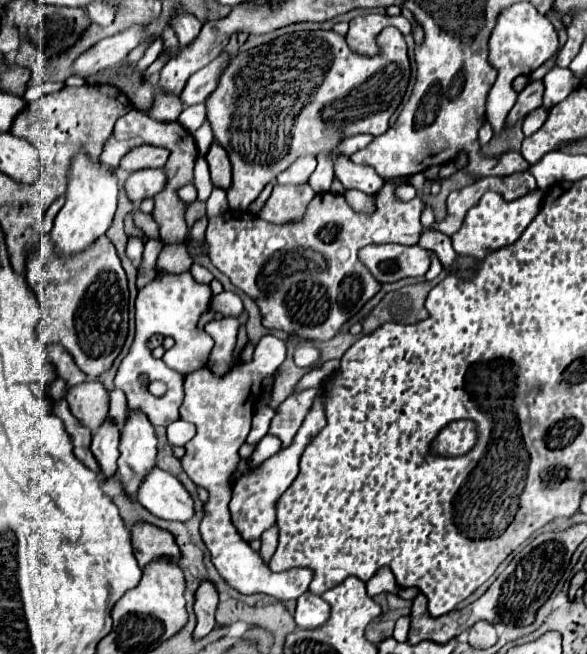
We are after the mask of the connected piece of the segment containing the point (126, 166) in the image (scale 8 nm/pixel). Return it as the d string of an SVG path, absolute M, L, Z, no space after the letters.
M137 146L133 150L129 150L123 158L119 168L125 172L135 172L135 170L143 170L143 168L163 168L163 164L167 162L169 152L165 148L157 148L157 146Z

